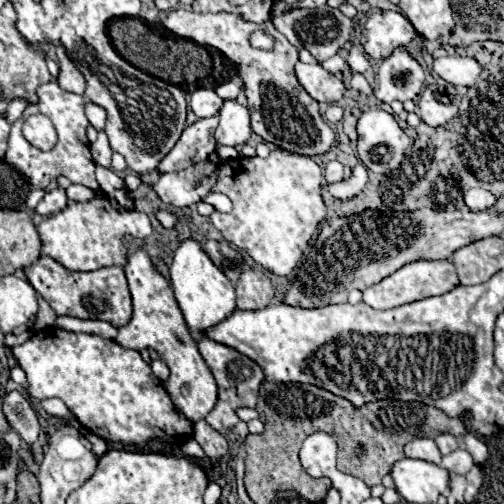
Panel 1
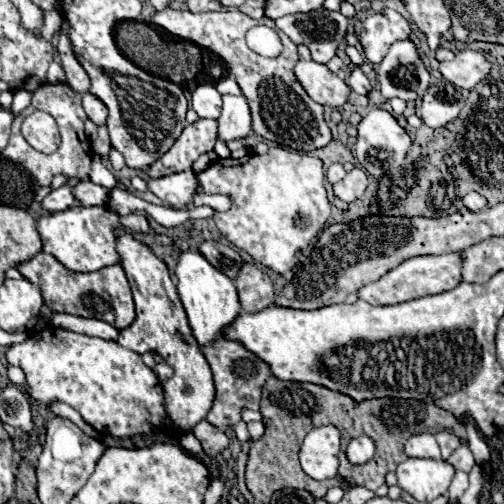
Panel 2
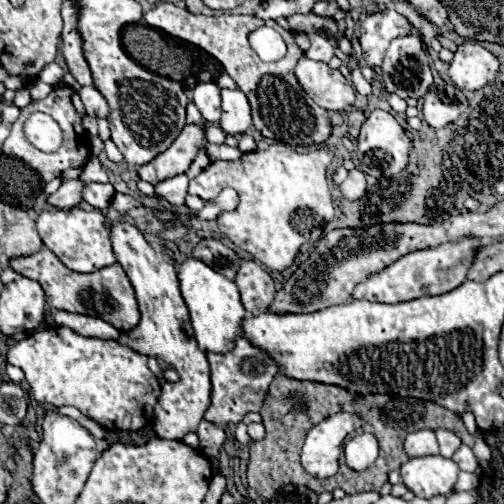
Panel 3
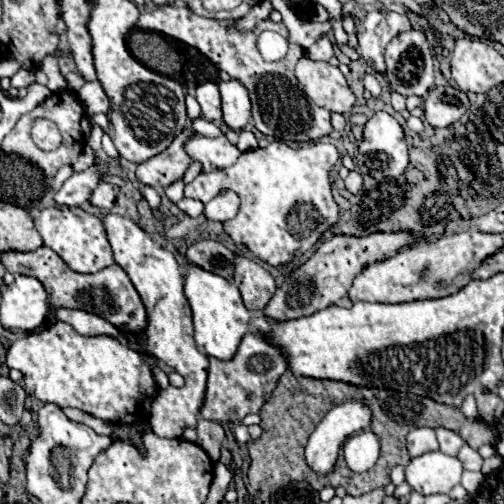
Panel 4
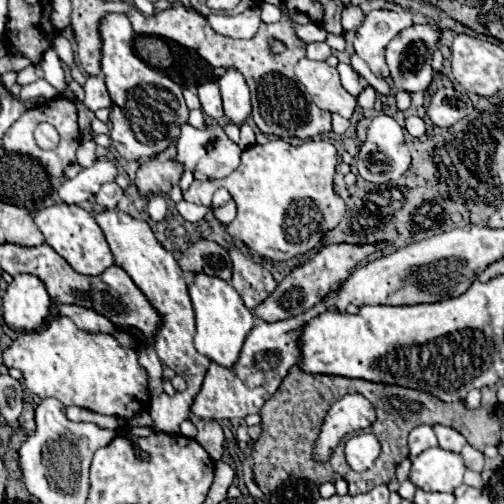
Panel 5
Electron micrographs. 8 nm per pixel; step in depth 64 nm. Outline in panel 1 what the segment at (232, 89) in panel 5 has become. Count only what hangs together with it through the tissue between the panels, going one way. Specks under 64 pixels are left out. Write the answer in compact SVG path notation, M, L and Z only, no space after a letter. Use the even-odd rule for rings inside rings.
M226 100L220 110L220 122L214 132L216 146L238 146L246 144L252 136L248 108L236 100Z

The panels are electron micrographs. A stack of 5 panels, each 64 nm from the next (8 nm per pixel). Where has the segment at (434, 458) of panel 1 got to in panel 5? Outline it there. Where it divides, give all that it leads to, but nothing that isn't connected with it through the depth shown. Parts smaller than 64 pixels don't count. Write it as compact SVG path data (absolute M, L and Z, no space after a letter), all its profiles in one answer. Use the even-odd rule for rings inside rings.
M426 424L416 426L416 428L410 432L410 436L408 436L408 446L410 446L410 456L412 456L412 458L418 456L418 454L422 454L424 450L428 450L428 448L432 448L432 446L438 446L438 440L436 440L436 436L434 436L432 426L426 426Z

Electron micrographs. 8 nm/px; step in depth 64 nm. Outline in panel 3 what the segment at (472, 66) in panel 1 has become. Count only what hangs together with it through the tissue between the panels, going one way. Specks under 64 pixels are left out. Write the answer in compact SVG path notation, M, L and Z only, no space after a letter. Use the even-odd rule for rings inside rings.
M464 42L458 46L454 60L448 66L448 76L460 90L480 90L484 84L492 82L500 62L492 52L476 42Z

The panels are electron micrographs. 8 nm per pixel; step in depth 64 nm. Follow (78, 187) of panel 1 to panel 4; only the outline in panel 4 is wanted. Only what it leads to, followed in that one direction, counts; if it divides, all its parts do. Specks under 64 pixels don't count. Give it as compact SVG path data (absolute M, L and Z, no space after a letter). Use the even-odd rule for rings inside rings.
M100 182L92 194L90 194L90 202L98 208L106 208L110 210L116 202L116 196L118 196L118 186L116 184L110 184L110 182Z

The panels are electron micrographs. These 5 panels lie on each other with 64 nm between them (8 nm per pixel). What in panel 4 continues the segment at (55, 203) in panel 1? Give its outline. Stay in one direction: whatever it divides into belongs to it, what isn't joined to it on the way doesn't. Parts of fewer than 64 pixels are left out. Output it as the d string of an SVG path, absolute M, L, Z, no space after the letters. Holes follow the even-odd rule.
M94 164L92 168L80 172L80 174L72 174L64 186L60 188L60 192L54 194L56 204L60 206L82 206L88 200L88 192L92 192L92 188L96 188L96 184L100 182L100 176L106 174L106 168L100 164Z

